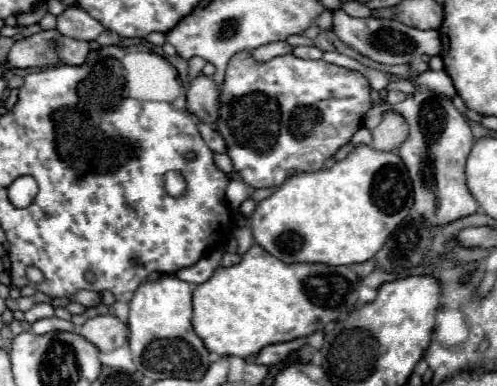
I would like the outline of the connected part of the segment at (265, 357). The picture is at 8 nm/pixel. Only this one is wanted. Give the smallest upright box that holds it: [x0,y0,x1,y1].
[252,339,306,365]

